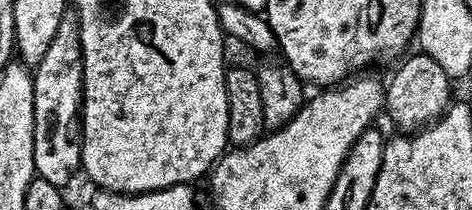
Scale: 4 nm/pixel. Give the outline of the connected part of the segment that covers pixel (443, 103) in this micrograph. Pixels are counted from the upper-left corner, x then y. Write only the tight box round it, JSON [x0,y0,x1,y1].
[385,53,453,133]

